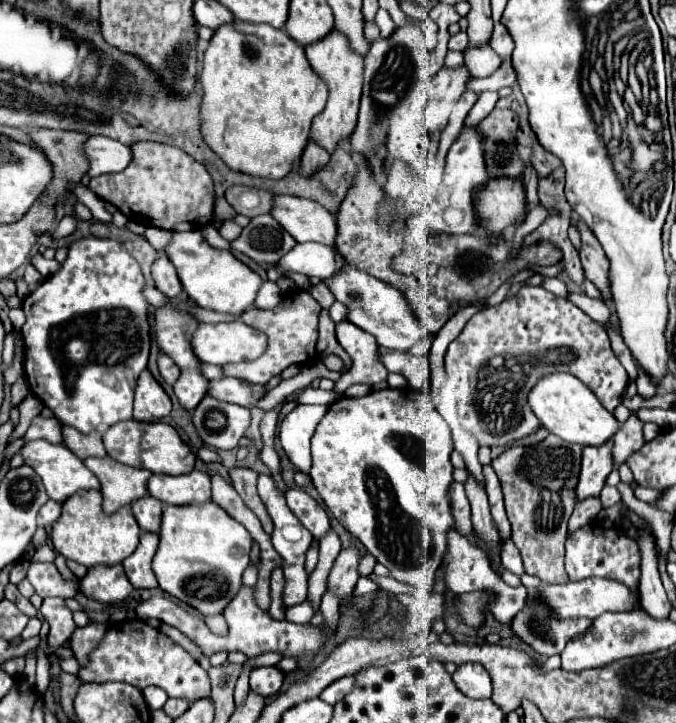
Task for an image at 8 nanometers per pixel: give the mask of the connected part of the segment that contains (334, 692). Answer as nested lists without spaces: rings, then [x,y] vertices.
[[[340,678],[340,680],[332,682],[332,684],[320,694],[320,698],[322,698],[324,702],[328,702],[328,704],[336,704],[336,702],[340,702],[346,694],[352,692],[354,684],[356,684],[356,678]]]

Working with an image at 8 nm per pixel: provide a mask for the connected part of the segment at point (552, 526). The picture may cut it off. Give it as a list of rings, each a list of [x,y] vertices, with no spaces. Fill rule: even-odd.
[[[550,434],[544,442],[534,446],[510,446],[504,454],[492,460],[492,468],[502,484],[506,516],[524,570],[546,584],[568,582],[564,570],[564,540],[568,534],[568,518],[574,510],[574,486],[578,484],[580,456],[582,446],[568,444]]]

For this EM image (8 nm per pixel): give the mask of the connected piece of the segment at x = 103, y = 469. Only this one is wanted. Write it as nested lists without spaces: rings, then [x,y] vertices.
[[[110,456],[86,458],[84,464],[100,480],[100,492],[104,498],[102,508],[106,514],[114,514],[118,508],[128,506],[134,500],[148,494],[146,482],[152,476],[152,472],[146,468],[118,464]]]

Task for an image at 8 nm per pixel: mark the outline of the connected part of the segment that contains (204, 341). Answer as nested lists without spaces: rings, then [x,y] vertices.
[[[236,320],[228,324],[198,324],[190,344],[200,362],[224,366],[258,358],[266,348],[266,336]]]

